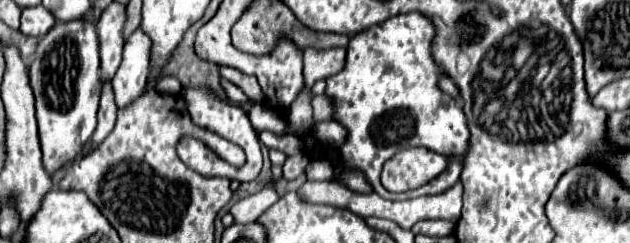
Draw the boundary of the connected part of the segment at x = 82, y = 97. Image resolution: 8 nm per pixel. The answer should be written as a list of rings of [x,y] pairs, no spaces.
[[[87,19],[57,23],[45,37],[41,37],[29,67],[29,77],[37,101],[43,169],[53,175],[83,151],[97,127],[101,83],[99,37],[93,23]]]

